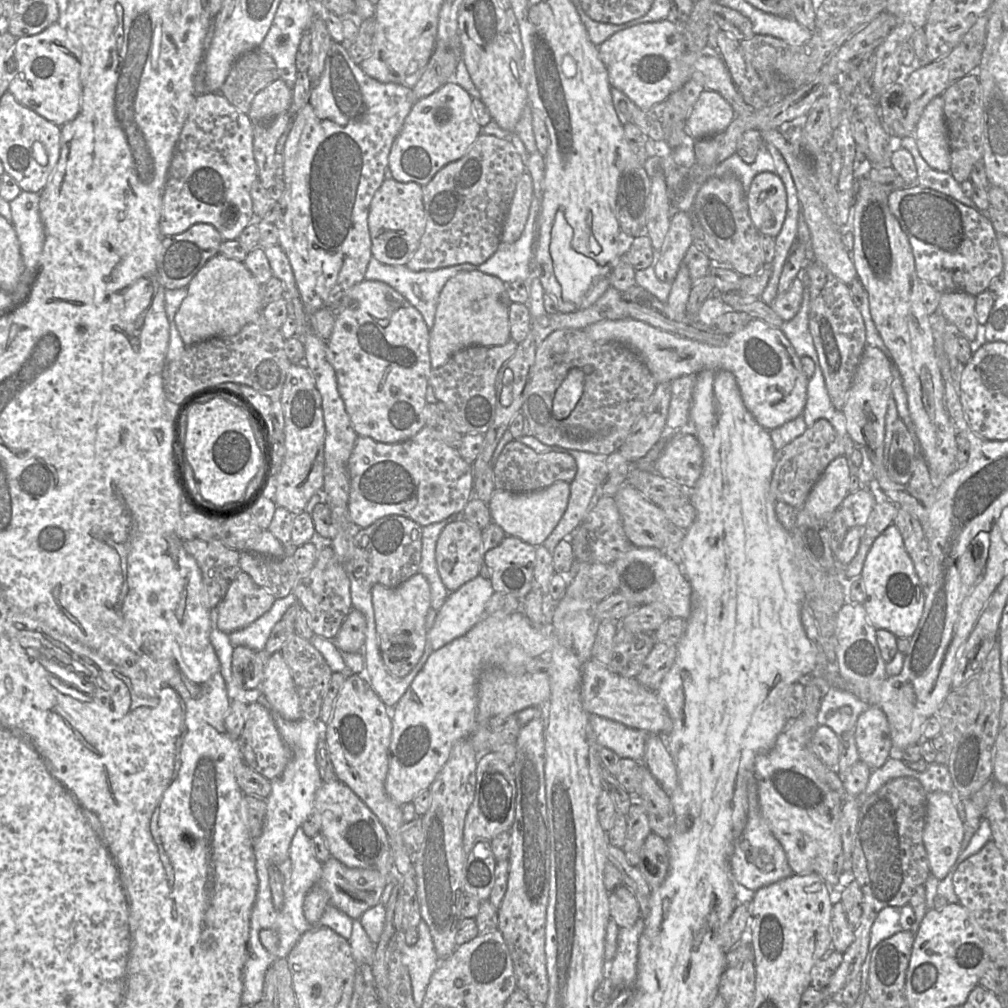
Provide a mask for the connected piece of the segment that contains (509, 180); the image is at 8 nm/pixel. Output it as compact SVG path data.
M481 133L462 158L445 165L422 186L426 226L407 268L412 271L434 270L464 263L480 265L487 261L501 243L503 221L517 181L525 171L525 163L511 141Z

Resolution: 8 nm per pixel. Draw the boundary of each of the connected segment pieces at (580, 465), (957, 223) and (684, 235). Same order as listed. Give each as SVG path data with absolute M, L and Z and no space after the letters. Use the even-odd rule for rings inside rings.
M522 435L517 440L537 453L559 452L569 454L575 459L577 464L576 476L570 483L570 496L567 508L554 530L543 543L543 546L552 554L561 540L568 539L572 535L592 507L597 487L603 478L603 467L605 466L607 456L574 449L566 449L560 446L548 446L541 443L532 435Z
M917 184L892 191L888 195L888 206L909 240L918 278L937 292L964 292L976 297L988 289L993 278L1001 276L1003 258L997 235L988 217L982 212L964 205L951 196Z
M673 211L669 231L660 252L656 254L654 267L657 278L672 283L682 265L683 258L692 243L693 223L690 216L682 211Z

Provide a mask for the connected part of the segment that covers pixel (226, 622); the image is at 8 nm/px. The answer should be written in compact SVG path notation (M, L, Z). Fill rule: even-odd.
M240 570L216 608L218 628L224 633L245 628L269 611L275 600Z

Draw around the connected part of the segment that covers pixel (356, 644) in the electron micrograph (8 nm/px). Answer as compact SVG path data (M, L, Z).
M352 609L344 619L333 642L340 652L362 653L365 643L366 620L364 615Z

